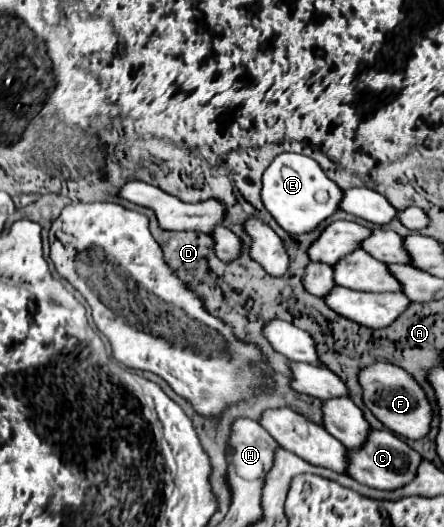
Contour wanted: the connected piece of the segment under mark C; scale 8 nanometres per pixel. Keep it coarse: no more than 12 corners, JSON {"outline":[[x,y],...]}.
{"outline":[[386,429],[346,451],[350,477],[388,491],[410,483],[422,461]]}

